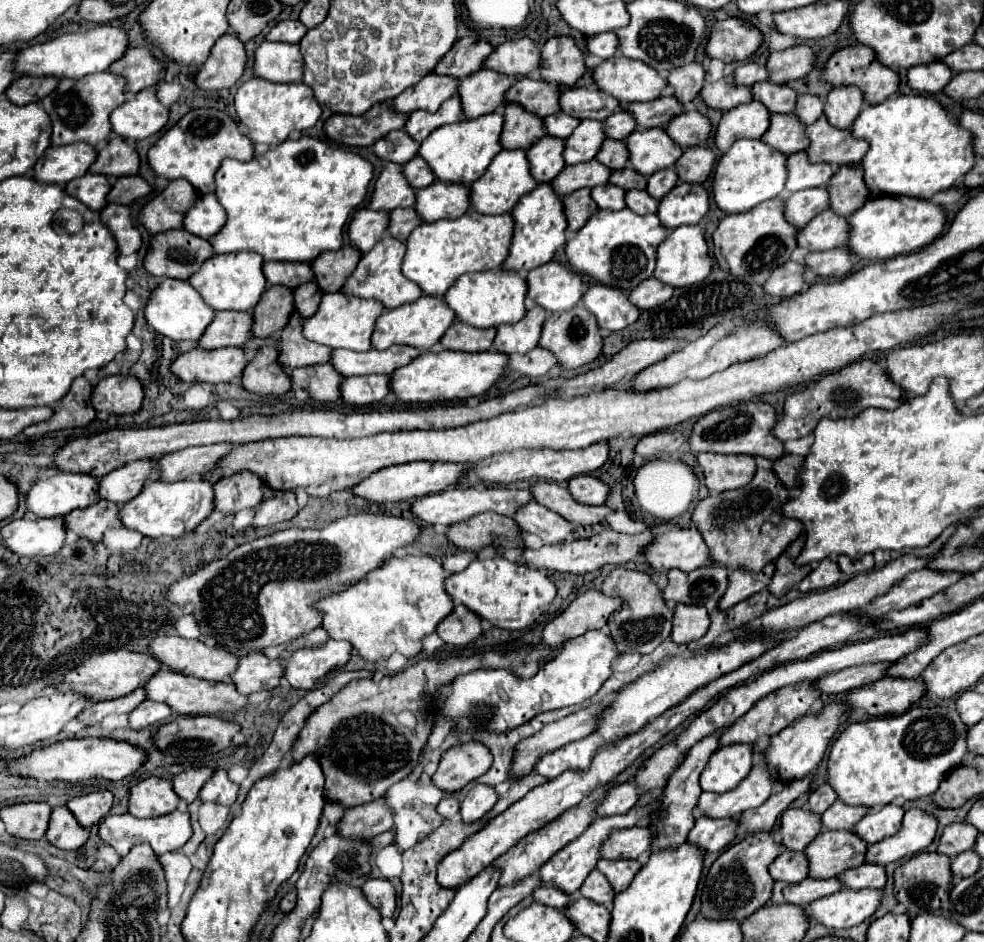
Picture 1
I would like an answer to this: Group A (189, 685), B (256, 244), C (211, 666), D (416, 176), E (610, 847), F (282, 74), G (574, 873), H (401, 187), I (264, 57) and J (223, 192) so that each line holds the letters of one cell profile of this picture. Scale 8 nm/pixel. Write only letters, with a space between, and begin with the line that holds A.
A
B J
C
D
E
F I
G
H

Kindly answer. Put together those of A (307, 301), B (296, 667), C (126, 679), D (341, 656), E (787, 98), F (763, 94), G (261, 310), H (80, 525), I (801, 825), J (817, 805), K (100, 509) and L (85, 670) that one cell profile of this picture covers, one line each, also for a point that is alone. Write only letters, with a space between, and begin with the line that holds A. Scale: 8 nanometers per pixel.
A
B D
C L
E F
G
H K
I
J

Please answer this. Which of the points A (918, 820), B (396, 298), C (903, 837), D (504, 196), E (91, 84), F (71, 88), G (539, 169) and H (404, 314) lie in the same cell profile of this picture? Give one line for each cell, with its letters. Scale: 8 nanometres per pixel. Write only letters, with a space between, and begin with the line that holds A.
A C
B
D
E F
G
H

